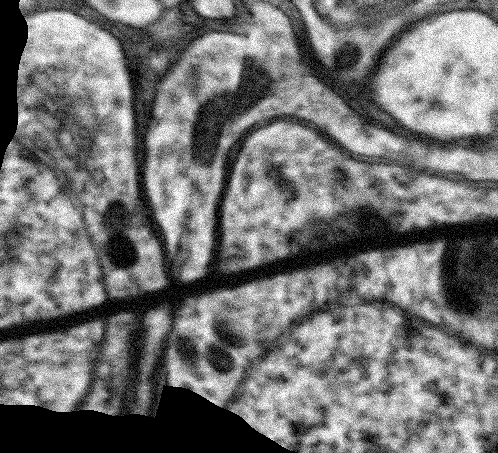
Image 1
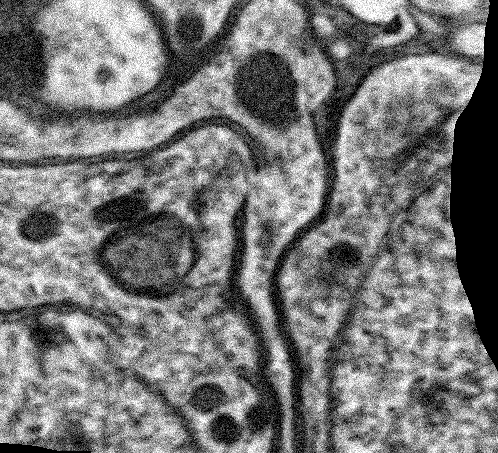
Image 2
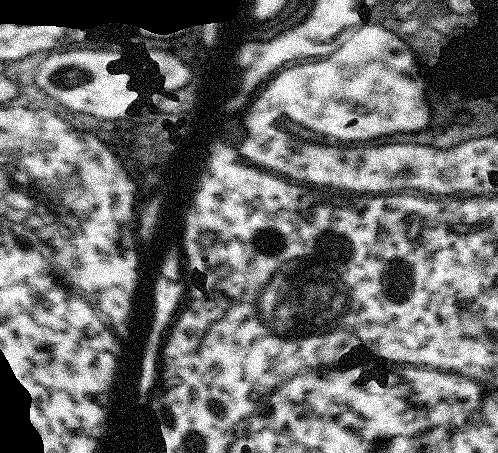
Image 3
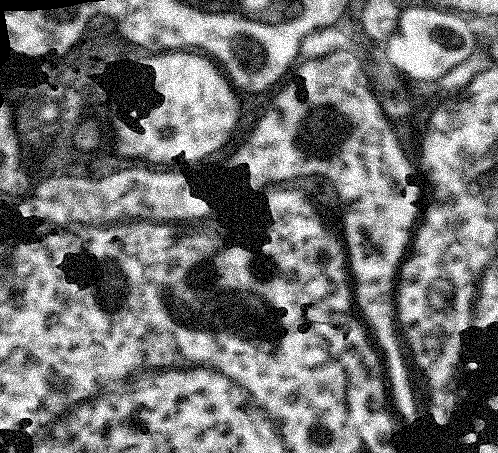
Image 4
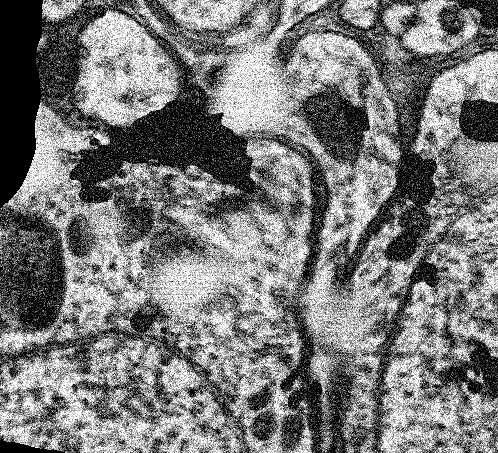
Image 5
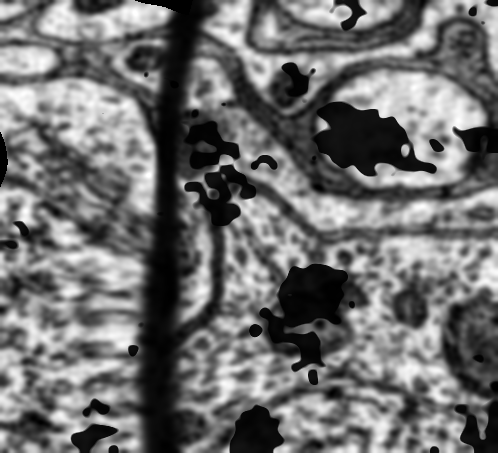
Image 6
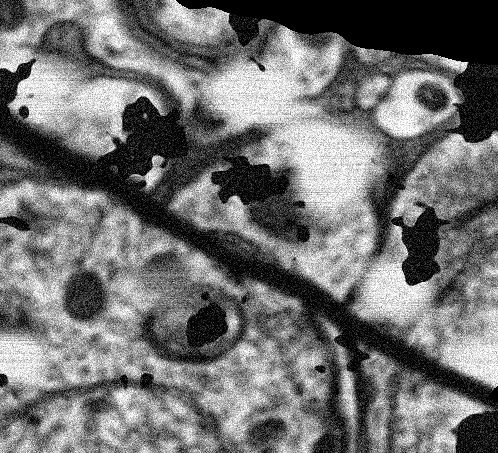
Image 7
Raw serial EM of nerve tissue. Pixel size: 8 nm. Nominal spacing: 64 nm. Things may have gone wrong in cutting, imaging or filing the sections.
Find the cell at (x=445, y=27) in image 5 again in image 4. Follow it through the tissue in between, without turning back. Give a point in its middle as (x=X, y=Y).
(x=428, y=42)

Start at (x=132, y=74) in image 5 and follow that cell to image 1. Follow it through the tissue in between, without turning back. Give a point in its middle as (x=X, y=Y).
(x=466, y=62)

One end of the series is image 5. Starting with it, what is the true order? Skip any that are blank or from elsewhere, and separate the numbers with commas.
5, 1, 6, 2, 7, 3, 4

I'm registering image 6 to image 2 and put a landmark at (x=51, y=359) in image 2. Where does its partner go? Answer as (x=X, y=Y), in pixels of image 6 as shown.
(x=405, y=428)

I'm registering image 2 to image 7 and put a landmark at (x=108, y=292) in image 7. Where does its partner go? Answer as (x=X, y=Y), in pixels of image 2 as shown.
(x=65, y=223)

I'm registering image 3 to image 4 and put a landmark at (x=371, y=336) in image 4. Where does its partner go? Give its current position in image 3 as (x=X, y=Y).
(x=171, y=321)

